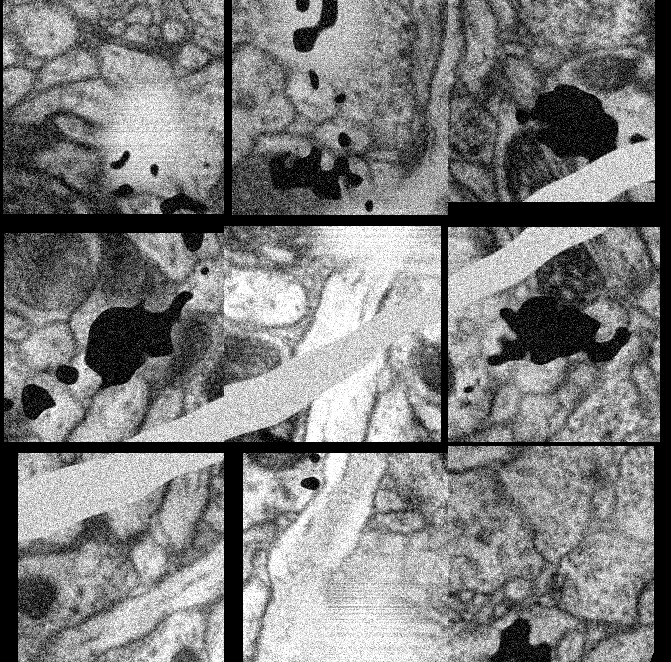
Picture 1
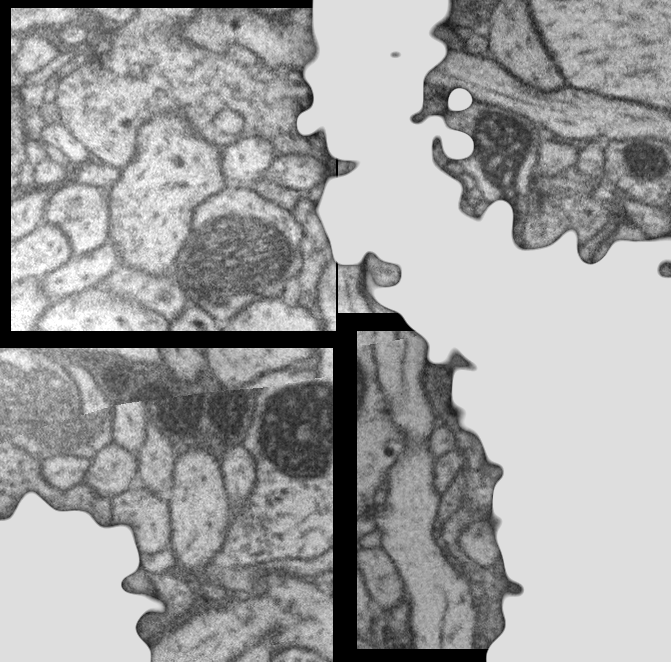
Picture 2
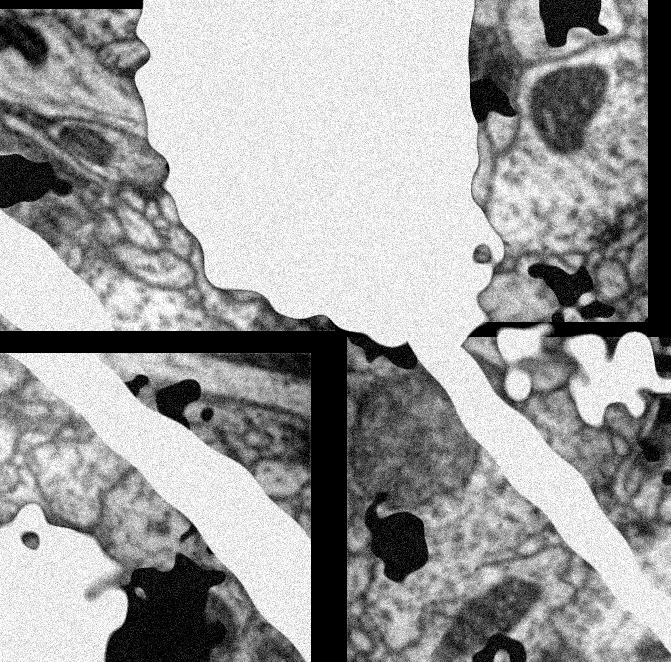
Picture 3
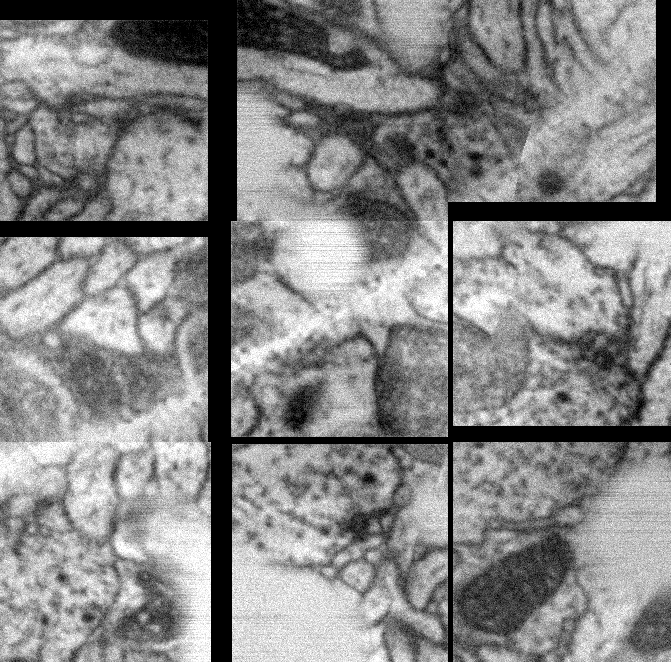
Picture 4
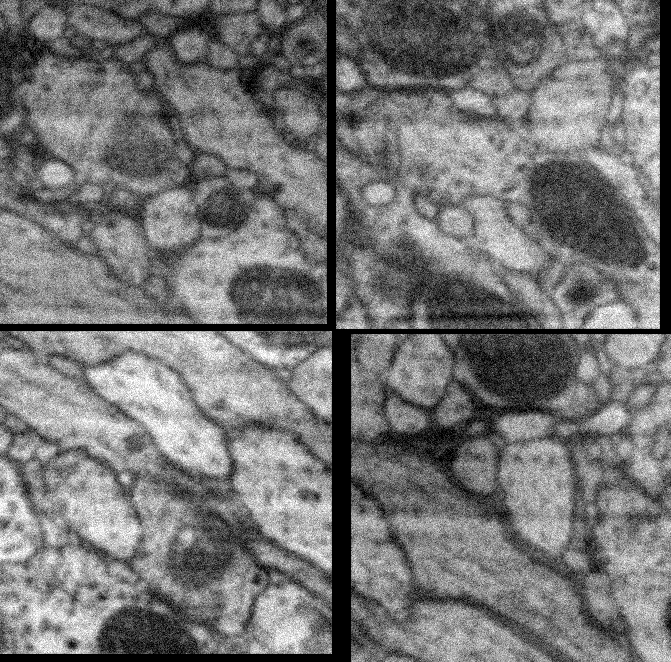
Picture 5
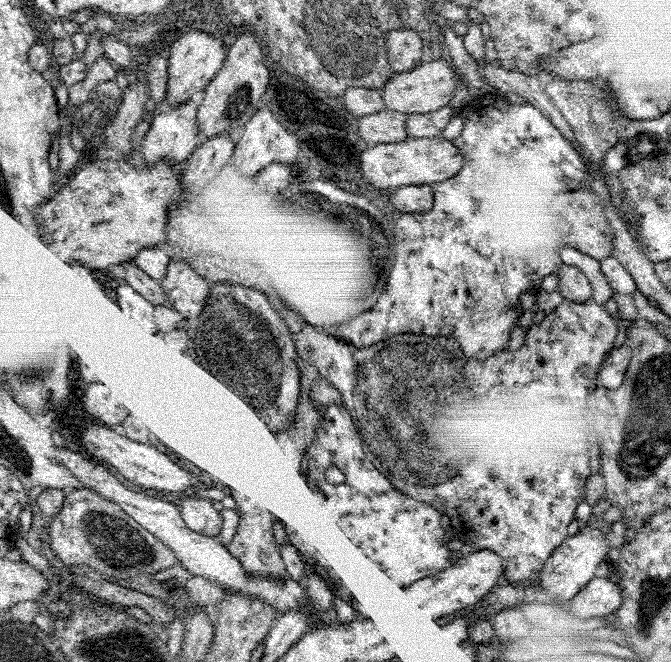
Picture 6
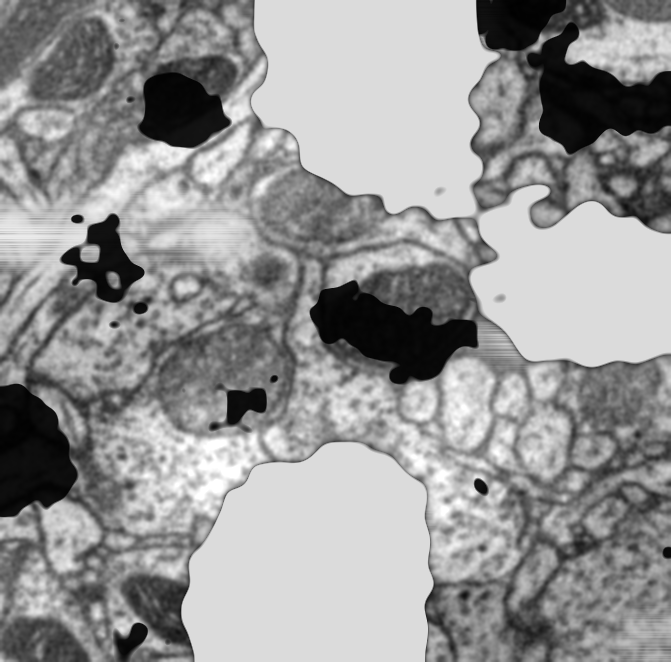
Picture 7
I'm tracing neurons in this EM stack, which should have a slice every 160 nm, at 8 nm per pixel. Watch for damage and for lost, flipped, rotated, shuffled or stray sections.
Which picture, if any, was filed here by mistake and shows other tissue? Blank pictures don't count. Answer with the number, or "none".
5

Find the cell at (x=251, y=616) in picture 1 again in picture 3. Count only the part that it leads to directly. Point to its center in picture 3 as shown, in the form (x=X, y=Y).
(x=614, y=286)

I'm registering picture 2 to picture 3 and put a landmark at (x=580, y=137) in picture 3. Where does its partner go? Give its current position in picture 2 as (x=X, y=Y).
(x=314, y=451)

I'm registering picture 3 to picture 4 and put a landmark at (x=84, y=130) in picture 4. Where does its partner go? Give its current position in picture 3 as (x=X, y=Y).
(x=84, y=463)

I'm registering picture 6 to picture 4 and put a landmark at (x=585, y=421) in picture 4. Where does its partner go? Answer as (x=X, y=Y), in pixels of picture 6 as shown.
(x=508, y=524)

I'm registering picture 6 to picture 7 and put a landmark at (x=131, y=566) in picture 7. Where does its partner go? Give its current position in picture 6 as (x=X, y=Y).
(x=626, y=459)

